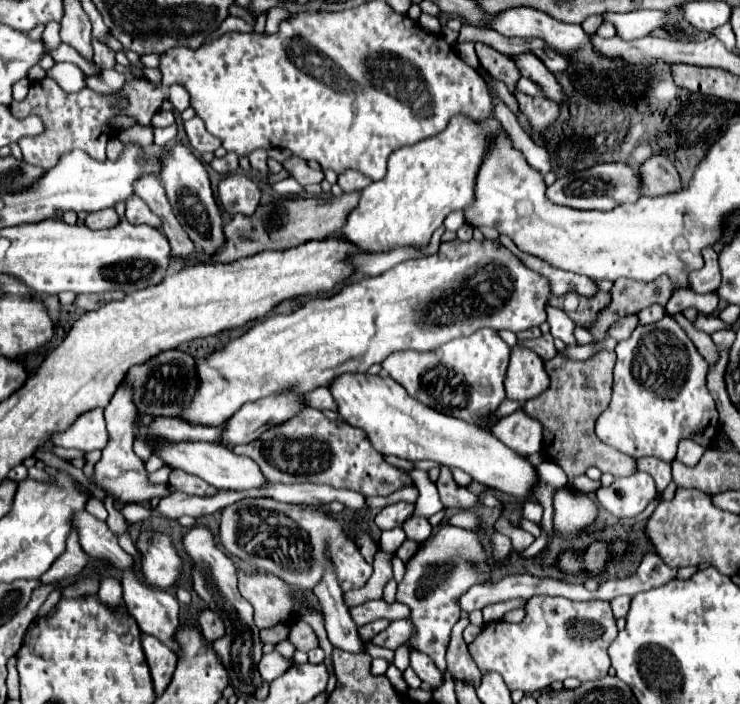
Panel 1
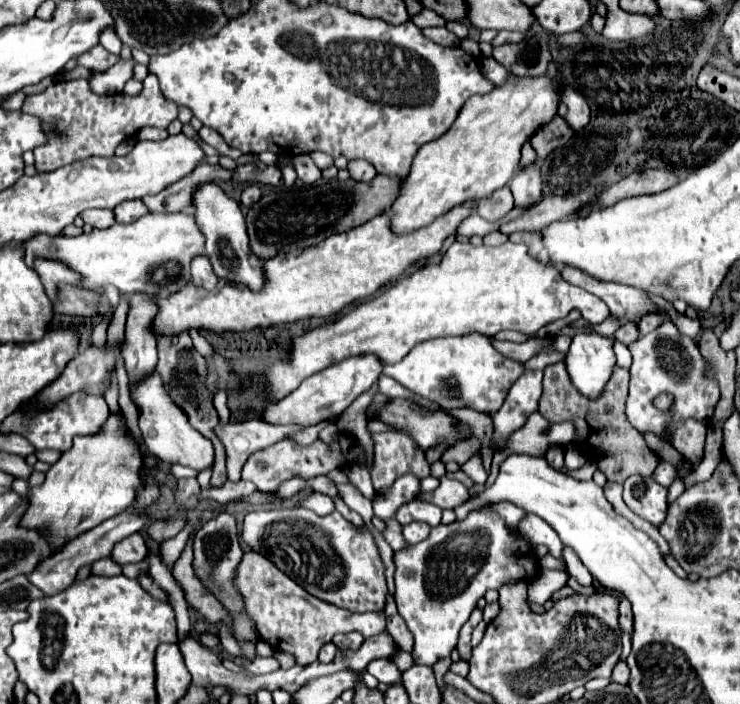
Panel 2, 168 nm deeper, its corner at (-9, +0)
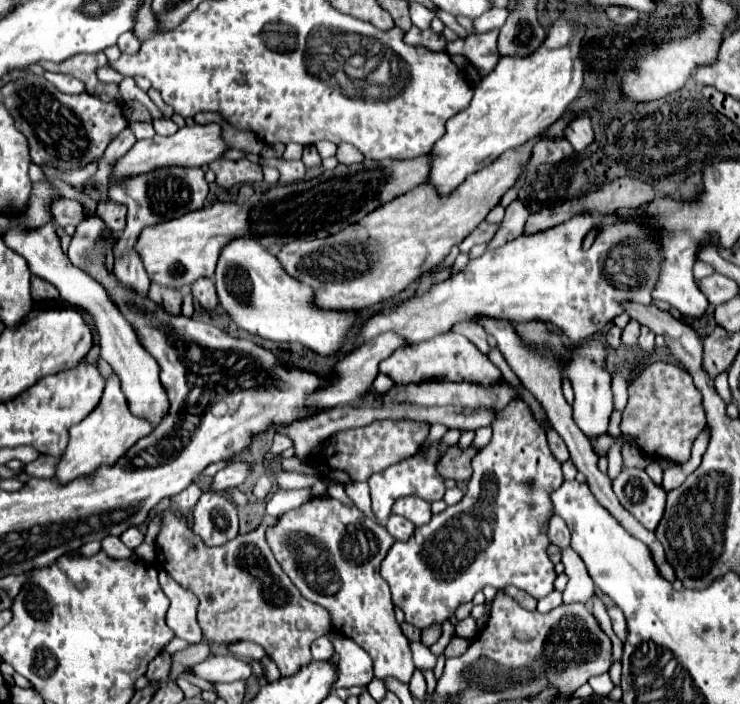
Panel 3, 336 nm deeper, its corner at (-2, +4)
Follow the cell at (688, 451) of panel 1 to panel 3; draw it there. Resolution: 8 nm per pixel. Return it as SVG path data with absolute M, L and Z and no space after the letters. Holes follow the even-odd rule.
M656 362L650 364L630 386L628 404L622 414L620 432L634 438L634 444L650 456L650 460L668 460L684 464L690 460L690 450L696 436L706 428L706 414L700 392L692 376L678 364Z

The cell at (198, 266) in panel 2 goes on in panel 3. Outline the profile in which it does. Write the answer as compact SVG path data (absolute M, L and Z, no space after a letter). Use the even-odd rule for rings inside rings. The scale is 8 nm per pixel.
M200 278L198 282L194 282L192 296L200 302L200 306L206 312L214 312L218 308L218 296L216 296L212 280L208 280L208 278Z

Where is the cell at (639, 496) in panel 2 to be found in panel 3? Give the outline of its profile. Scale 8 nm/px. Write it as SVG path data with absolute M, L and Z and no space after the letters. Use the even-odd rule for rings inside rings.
M622 468L612 486L620 504L646 530L654 532L666 506L664 488L656 486L642 468Z

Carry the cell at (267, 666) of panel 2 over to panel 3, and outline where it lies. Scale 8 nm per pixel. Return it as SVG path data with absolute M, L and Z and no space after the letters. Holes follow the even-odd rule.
M230 654L226 656L210 656L208 660L196 664L192 668L194 676L208 680L212 684L220 682L236 682L236 680L246 680L252 674L252 666L244 660L238 660Z

